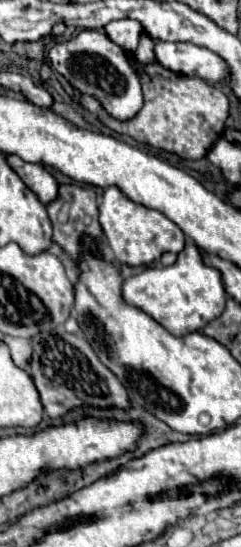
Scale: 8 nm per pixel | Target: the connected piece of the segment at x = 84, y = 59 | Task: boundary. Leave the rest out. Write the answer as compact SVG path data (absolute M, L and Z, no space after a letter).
M83 30L67 42L57 42L49 50L49 62L51 68L63 74L73 88L77 88L81 94L95 96L117 120L133 118L143 106L141 80L133 68L133 58L99 30Z

